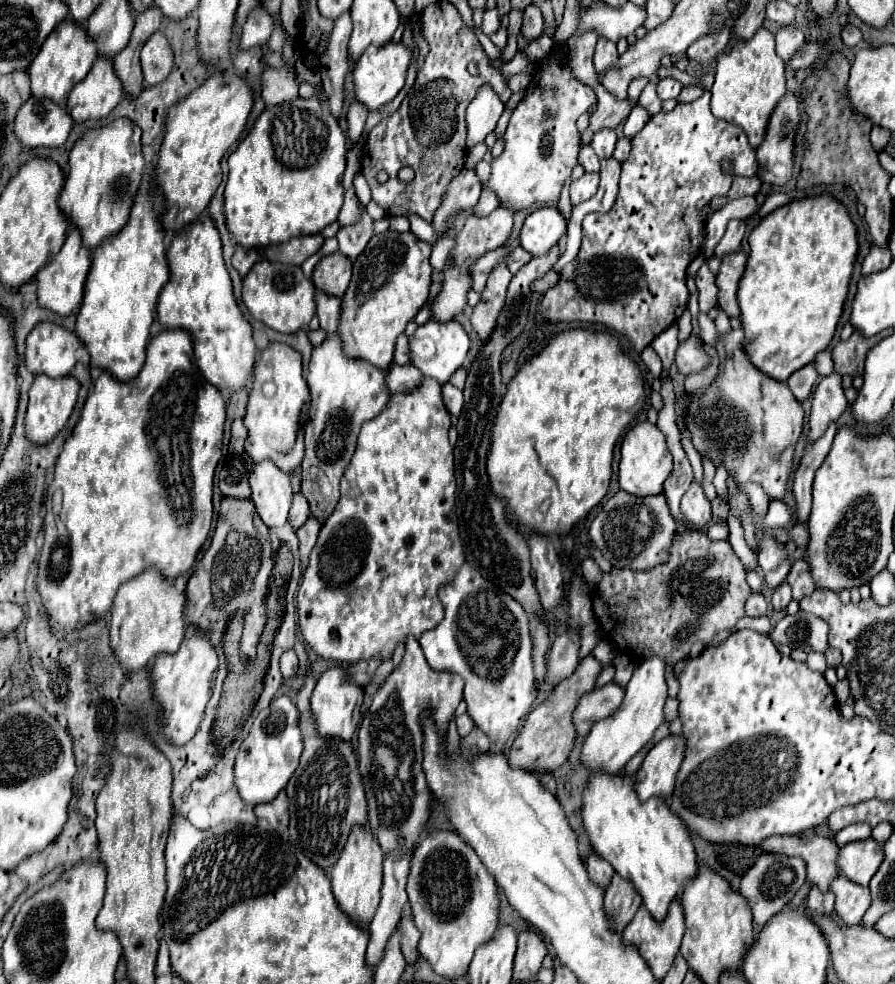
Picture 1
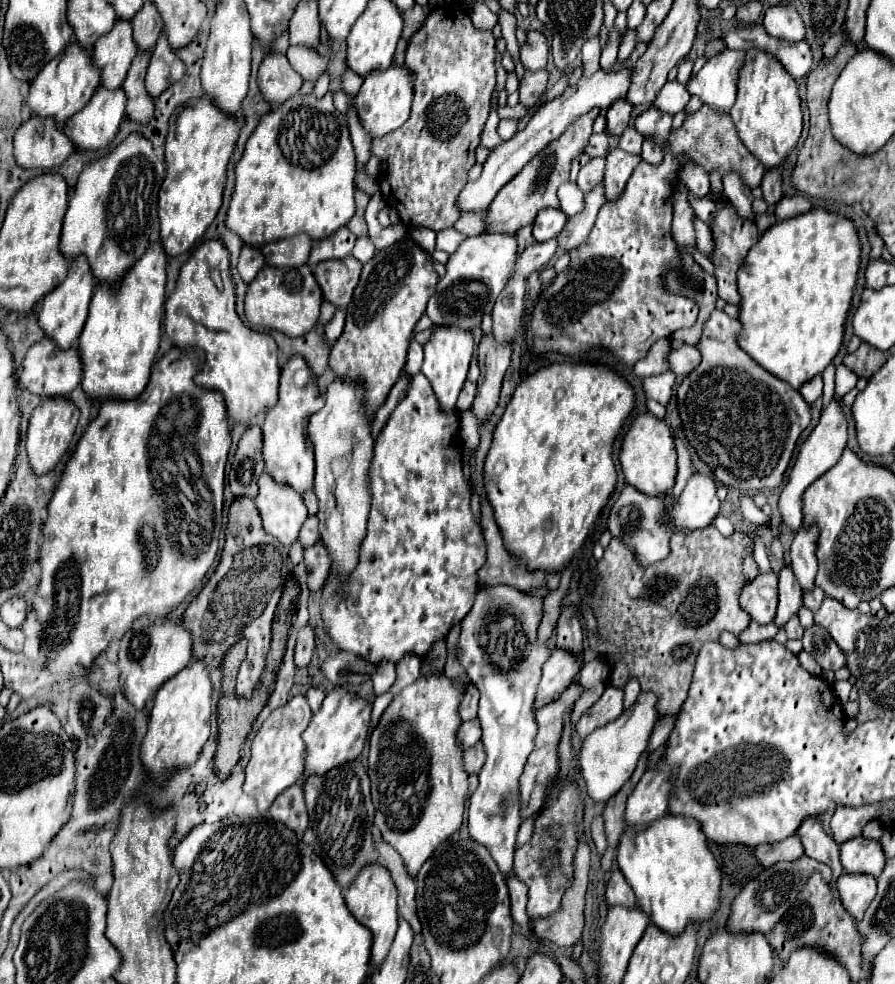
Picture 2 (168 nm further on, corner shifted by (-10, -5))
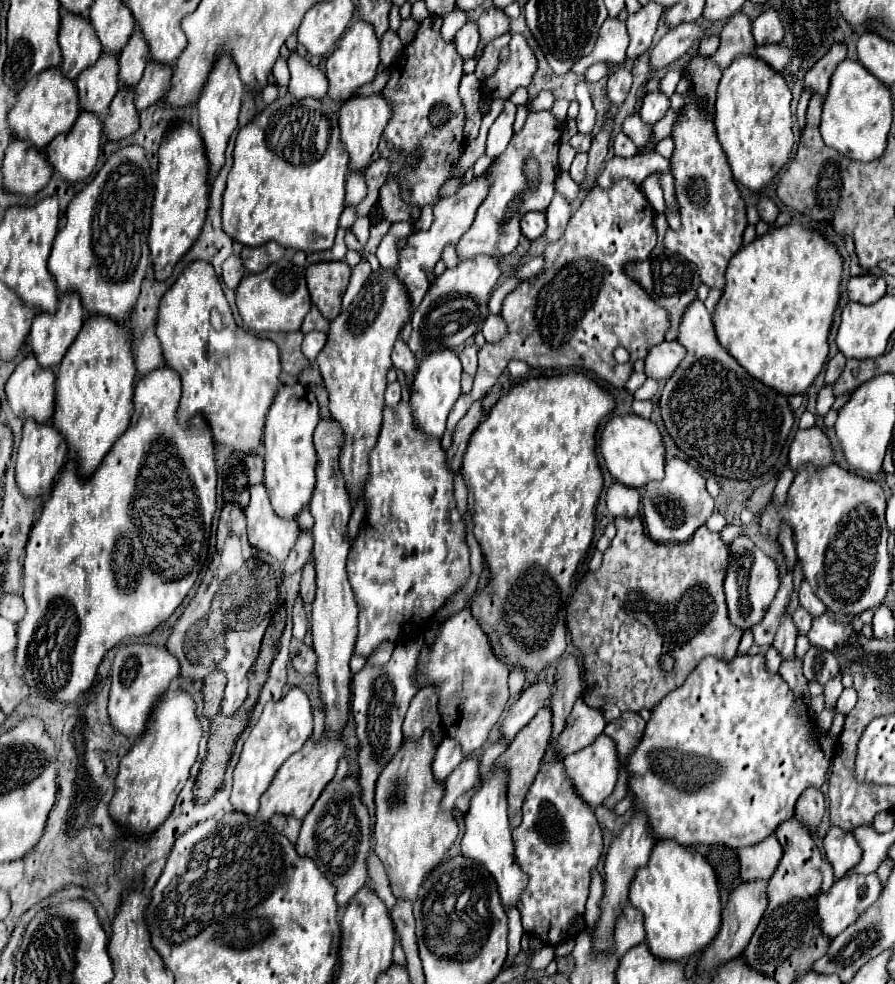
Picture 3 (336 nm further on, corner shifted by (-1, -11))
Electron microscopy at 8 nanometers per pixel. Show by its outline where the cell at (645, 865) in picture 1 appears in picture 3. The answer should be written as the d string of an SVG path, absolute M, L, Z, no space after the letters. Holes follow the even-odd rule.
M672 841L654 845L648 865L632 881L630 903L644 913L646 943L662 961L682 961L700 953L720 931L722 905L712 865L698 851Z

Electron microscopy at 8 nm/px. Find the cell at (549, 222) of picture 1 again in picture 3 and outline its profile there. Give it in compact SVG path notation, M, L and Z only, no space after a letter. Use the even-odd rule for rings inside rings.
M540 211L528 213L528 215L522 219L520 227L522 227L522 233L524 233L530 241L538 239L538 237L546 231L546 219L544 219L544 213L540 213Z

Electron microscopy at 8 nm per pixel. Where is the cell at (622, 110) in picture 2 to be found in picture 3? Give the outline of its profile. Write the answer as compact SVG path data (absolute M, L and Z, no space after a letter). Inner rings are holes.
M624 63L614 65L610 77L608 77L608 99L614 107L620 107L630 91L632 85L632 69Z

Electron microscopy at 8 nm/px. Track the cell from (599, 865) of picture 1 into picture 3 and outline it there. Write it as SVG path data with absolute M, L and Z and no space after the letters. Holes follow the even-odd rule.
M632 905L624 907L624 915L620 917L618 925L616 925L616 955L622 957L628 949L632 949L634 945L640 945L646 937L644 933L644 917L638 909L634 909Z

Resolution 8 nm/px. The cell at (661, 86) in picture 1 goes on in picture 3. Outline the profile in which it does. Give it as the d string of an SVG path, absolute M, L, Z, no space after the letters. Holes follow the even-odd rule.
M654 91L654 93L646 93L646 97L642 99L642 107L640 107L640 119L648 125L654 125L656 121L660 121L666 111L670 109L670 99L660 93L660 91Z

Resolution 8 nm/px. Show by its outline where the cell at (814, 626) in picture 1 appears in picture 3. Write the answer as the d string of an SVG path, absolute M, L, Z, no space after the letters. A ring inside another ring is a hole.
M810 647L804 657L804 677L814 679L820 685L826 685L830 679L834 679L840 673L838 659L820 647Z

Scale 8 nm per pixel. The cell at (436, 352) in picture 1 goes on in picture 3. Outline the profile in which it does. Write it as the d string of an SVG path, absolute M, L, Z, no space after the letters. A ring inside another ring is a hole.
M454 349L430 353L424 357L424 361L420 365L420 371L412 385L410 405L412 405L412 415L414 415L416 427L422 433L428 433L432 439L442 439L442 435L446 431L448 413L462 393L460 391L460 375L462 375L462 365L460 365L460 359Z

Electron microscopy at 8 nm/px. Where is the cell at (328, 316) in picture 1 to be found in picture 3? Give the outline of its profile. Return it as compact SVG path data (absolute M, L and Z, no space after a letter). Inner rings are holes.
M312 307L310 313L304 317L302 331L310 333L310 331L328 331L328 329L330 329L330 323L316 311L316 307Z

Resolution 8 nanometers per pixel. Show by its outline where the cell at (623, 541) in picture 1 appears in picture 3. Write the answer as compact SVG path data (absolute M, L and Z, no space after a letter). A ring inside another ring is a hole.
M614 483L606 493L606 503L608 503L608 511L614 517L638 515L640 495L638 495L638 489L634 489L634 487L626 487L622 483Z

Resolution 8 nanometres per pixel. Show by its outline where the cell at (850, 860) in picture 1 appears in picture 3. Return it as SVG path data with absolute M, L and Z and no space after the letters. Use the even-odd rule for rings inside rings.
M834 825L824 837L824 851L826 851L826 859L834 867L834 879L842 879L862 859L862 849L854 839L854 835Z

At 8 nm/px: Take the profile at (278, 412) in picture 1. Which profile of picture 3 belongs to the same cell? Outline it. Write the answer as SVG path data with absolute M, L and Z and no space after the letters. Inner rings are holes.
M300 383L288 387L288 385L282 385L268 415L266 415L266 427L264 427L264 461L266 461L266 467L264 467L264 487L270 495L270 501L272 501L272 507L274 511L284 517L284 519L296 519L298 513L310 503L310 497L312 497L312 491L314 491L314 485L316 485L316 449L314 449L314 443L312 443L312 433L316 429L320 421L320 407L318 407L318 401L316 401L316 395L312 393L310 387L304 387Z

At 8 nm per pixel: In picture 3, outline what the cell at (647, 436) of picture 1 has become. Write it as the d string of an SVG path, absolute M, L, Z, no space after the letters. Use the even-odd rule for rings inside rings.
M634 413L610 417L600 435L600 453L606 461L608 471L618 483L626 483L628 487L640 489L648 481L664 479L664 443L658 427L650 419L638 417Z

